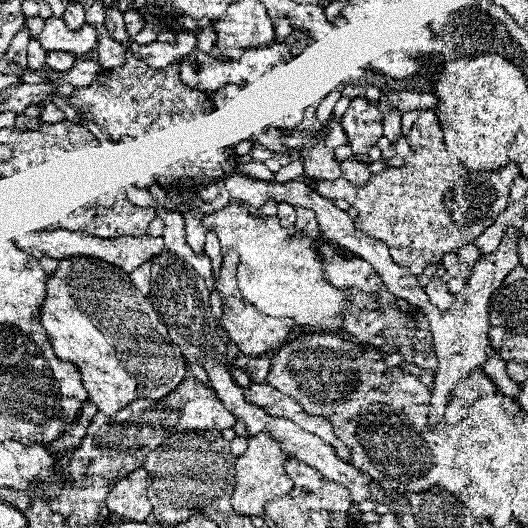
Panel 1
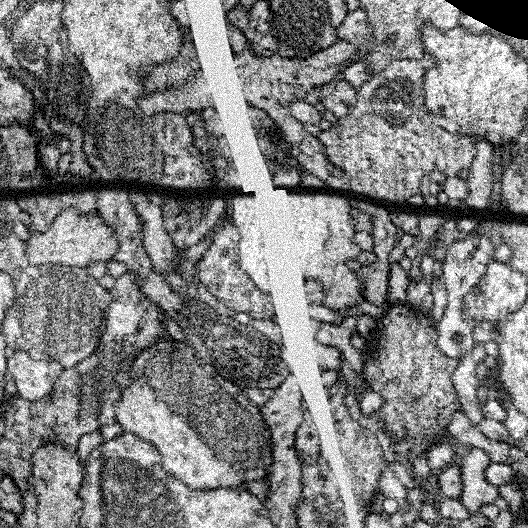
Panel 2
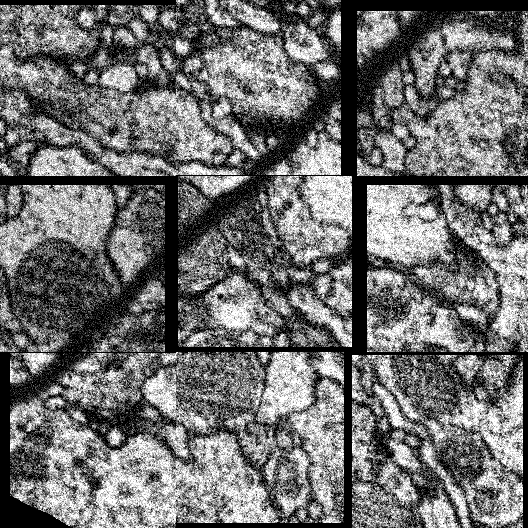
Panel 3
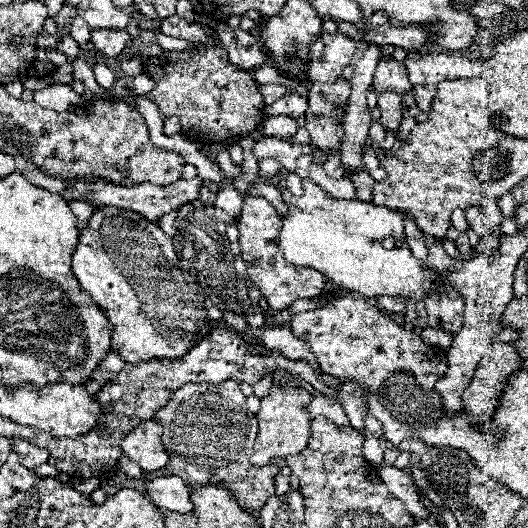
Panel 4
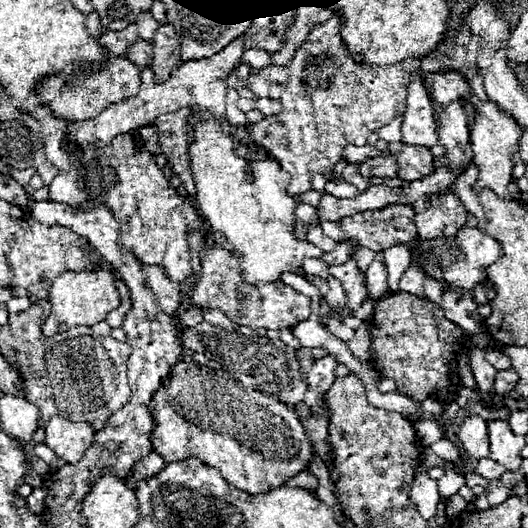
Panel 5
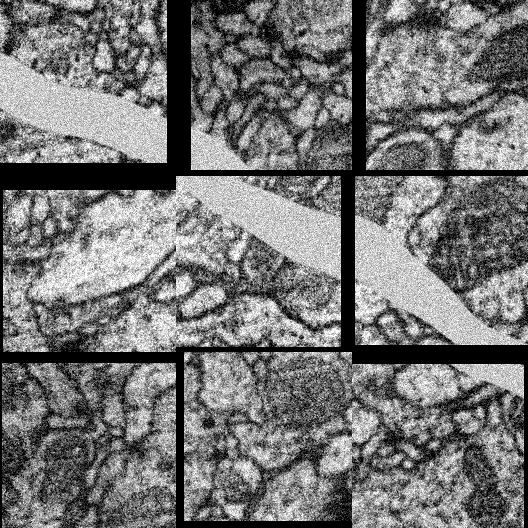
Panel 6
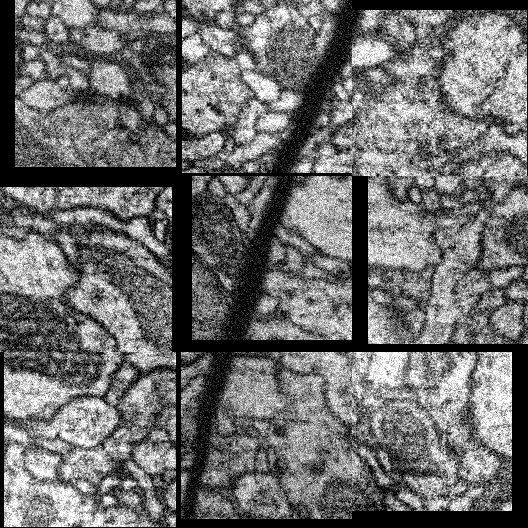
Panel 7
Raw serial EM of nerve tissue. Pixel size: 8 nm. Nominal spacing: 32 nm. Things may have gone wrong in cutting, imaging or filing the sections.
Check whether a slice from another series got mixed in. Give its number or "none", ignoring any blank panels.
none

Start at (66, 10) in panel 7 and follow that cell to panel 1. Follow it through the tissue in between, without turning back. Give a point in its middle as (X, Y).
(55, 37)

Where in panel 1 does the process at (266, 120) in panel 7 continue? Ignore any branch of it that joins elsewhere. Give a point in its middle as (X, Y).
(257, 170)

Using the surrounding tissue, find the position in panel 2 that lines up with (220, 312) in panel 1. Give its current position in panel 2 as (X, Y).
(236, 311)

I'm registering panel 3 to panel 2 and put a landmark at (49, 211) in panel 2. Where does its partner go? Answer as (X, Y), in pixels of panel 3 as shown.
(305, 417)

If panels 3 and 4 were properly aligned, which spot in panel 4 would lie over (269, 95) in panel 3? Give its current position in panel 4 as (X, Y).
(217, 108)

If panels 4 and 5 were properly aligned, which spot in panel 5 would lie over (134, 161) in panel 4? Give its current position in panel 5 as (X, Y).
(355, 424)

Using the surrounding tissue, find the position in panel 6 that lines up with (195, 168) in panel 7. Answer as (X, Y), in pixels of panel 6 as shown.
(328, 91)

